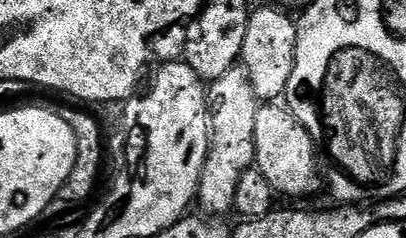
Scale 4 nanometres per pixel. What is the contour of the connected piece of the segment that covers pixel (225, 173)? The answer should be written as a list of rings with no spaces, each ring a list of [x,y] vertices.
[[[235,66],[228,74],[220,74],[208,88],[210,106],[210,153],[204,162],[202,177],[198,183],[197,207],[222,216],[234,207],[236,186],[240,178],[255,167],[256,158],[256,114],[260,101],[256,90],[252,90],[252,78],[248,70]]]

